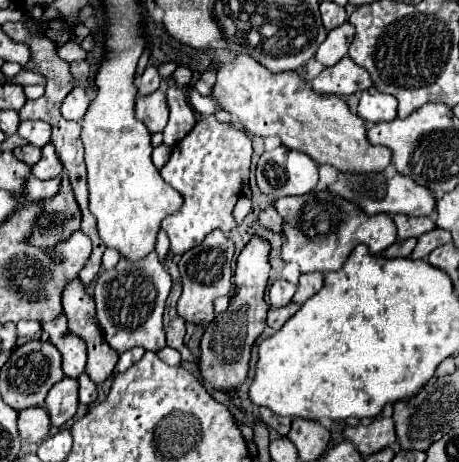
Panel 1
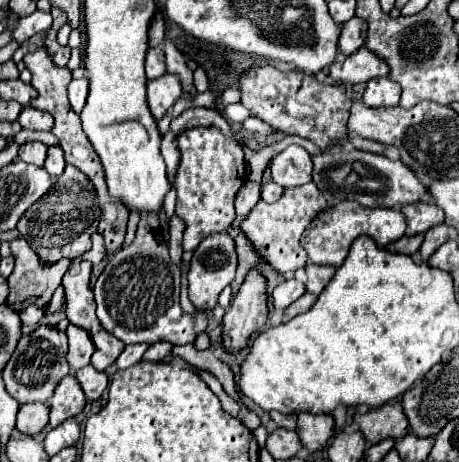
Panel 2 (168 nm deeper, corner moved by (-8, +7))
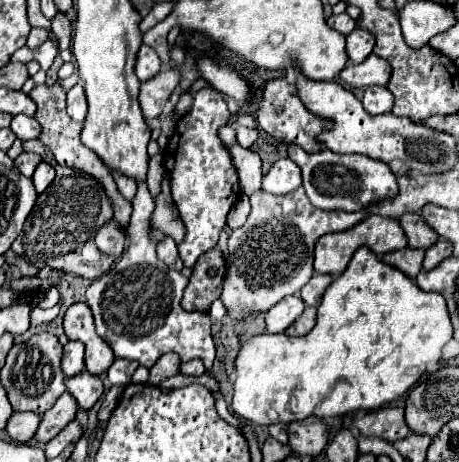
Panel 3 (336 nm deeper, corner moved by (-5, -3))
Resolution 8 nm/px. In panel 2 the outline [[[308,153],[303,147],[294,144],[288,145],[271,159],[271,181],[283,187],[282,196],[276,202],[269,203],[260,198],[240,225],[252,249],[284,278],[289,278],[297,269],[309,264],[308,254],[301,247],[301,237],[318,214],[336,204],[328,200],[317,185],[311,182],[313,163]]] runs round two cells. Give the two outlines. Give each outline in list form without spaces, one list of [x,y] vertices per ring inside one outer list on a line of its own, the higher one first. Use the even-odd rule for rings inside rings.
[[[296,144],[288,145],[269,162],[271,181],[283,188],[298,187],[311,182],[313,163],[308,153]]]
[[[314,182],[283,188],[282,196],[276,202],[266,203],[260,198],[246,218],[241,220],[240,230],[262,260],[271,265],[281,277],[289,278],[297,269],[309,264],[308,254],[301,247],[303,233],[318,214],[335,204],[318,190]]]

